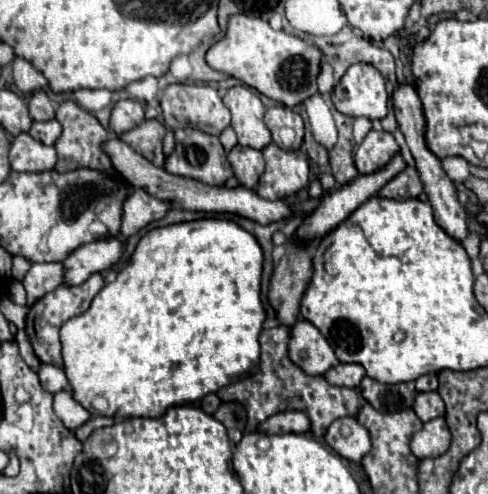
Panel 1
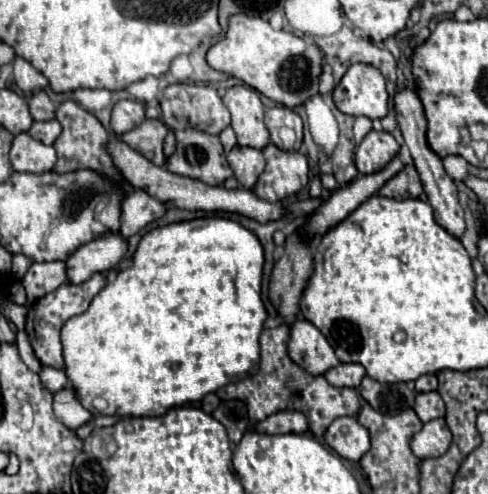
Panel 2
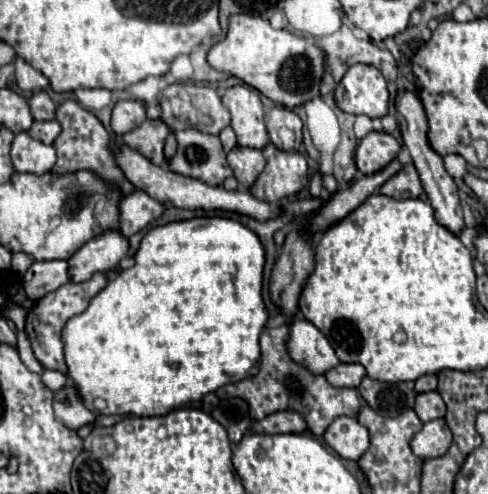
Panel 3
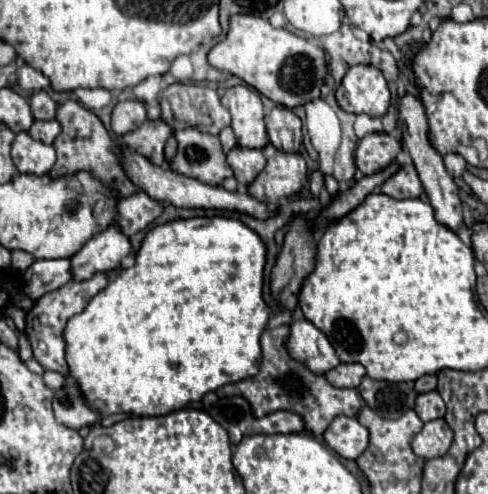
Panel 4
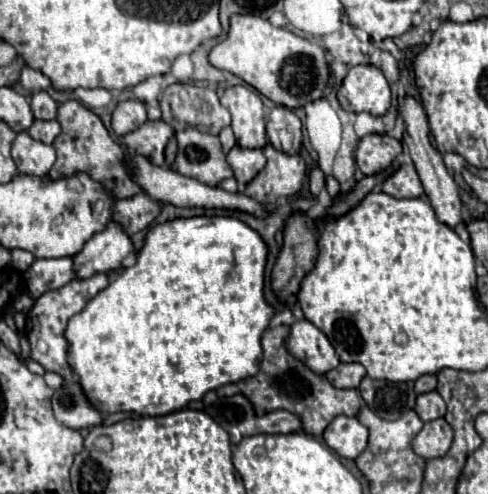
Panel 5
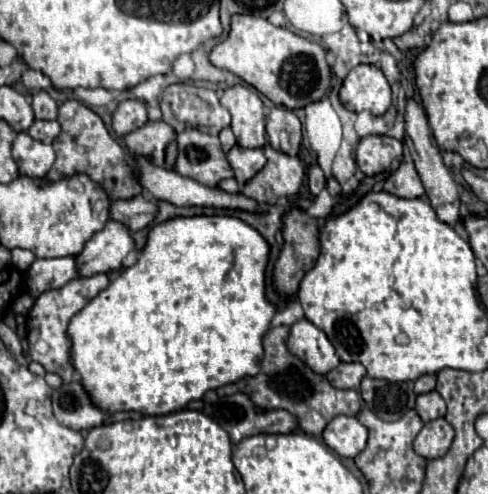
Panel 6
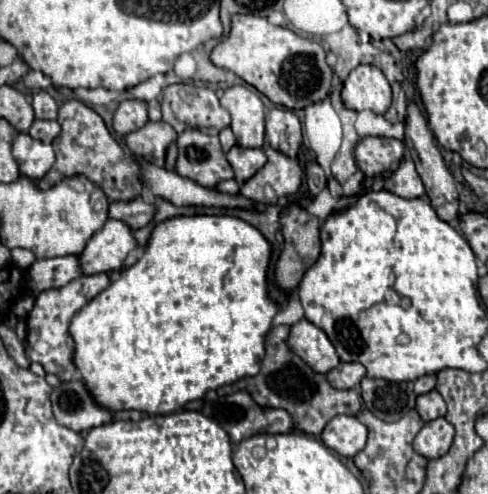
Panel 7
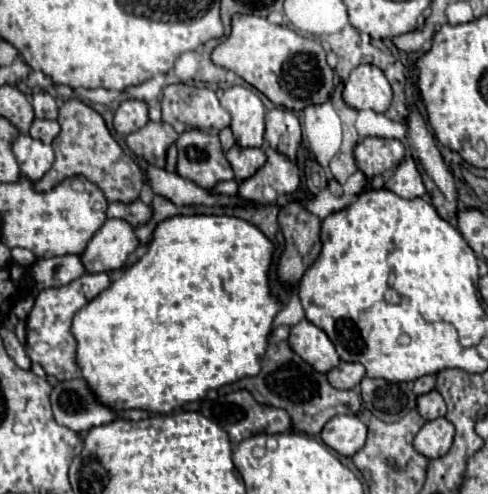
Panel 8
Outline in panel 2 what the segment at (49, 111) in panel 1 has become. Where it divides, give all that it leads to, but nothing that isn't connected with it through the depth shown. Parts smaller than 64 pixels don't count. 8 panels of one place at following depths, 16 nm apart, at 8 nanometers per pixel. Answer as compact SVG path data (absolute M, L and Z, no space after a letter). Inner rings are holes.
M44 90L34 92L32 98L28 100L28 106L30 106L30 114L32 114L34 120L52 120L54 118L56 106L54 106L54 102L48 98L48 94Z

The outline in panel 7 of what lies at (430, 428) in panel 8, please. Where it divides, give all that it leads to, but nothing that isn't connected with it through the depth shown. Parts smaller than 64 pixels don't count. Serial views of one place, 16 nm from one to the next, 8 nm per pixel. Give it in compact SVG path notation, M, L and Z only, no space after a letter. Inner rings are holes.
M446 418L430 420L414 438L414 448L424 458L440 458L448 452L454 438L454 426Z

